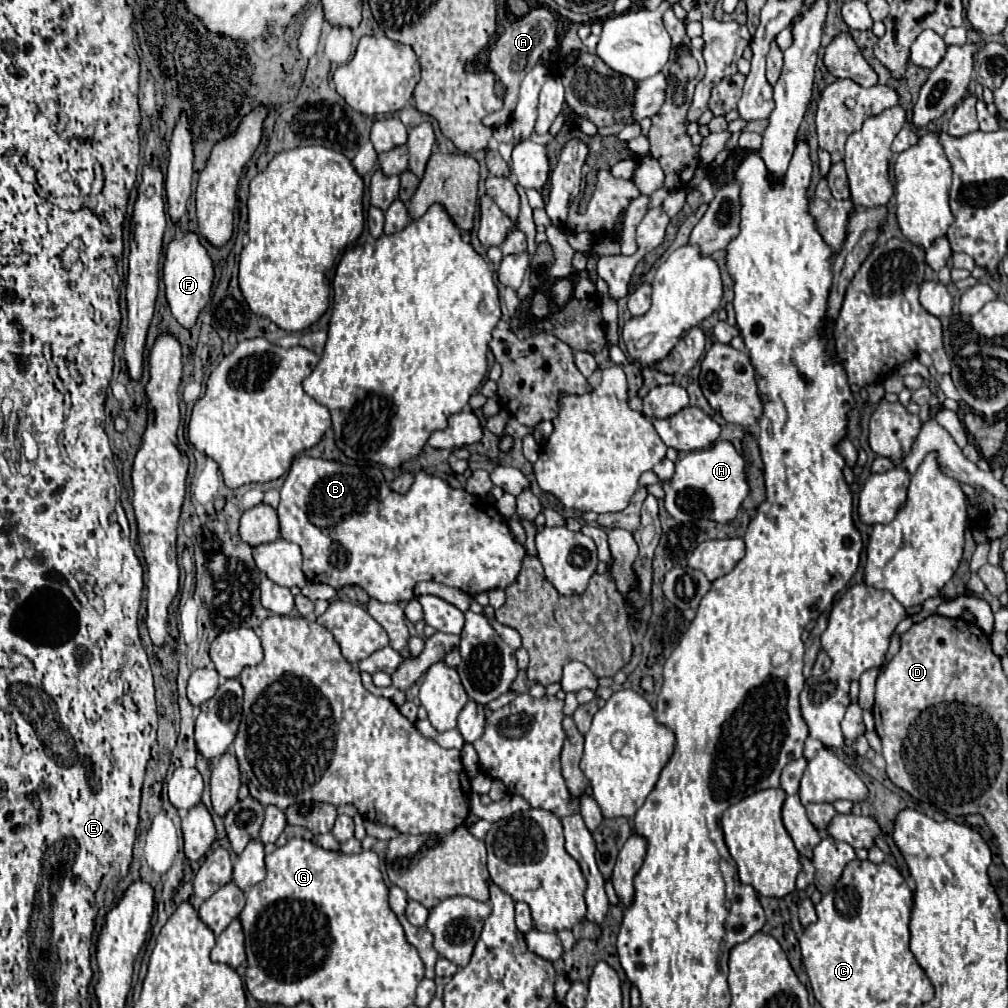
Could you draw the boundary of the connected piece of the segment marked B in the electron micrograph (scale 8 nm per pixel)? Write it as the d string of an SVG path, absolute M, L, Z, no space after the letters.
M297 457L281 487L277 515L281 537L301 547L303 573L311 583L325 583L335 591L341 591L347 585L357 585L381 603L413 599L413 587L419 581L437 581L461 589L467 595L485 593L497 587L505 589L519 575L525 557L525 547L515 541L507 521L491 503L469 495L465 489L453 489L443 479L425 471L415 475L411 489L405 495L397 495L389 489L377 465L361 467L359 483L359 467Z

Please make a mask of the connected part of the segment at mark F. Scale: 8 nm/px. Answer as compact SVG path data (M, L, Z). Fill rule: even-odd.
M183 233L181 239L173 239L165 251L165 265L163 265L163 283L171 313L183 327L193 327L197 321L199 311L211 299L211 285L213 285L213 261L207 249L201 245L197 233Z

